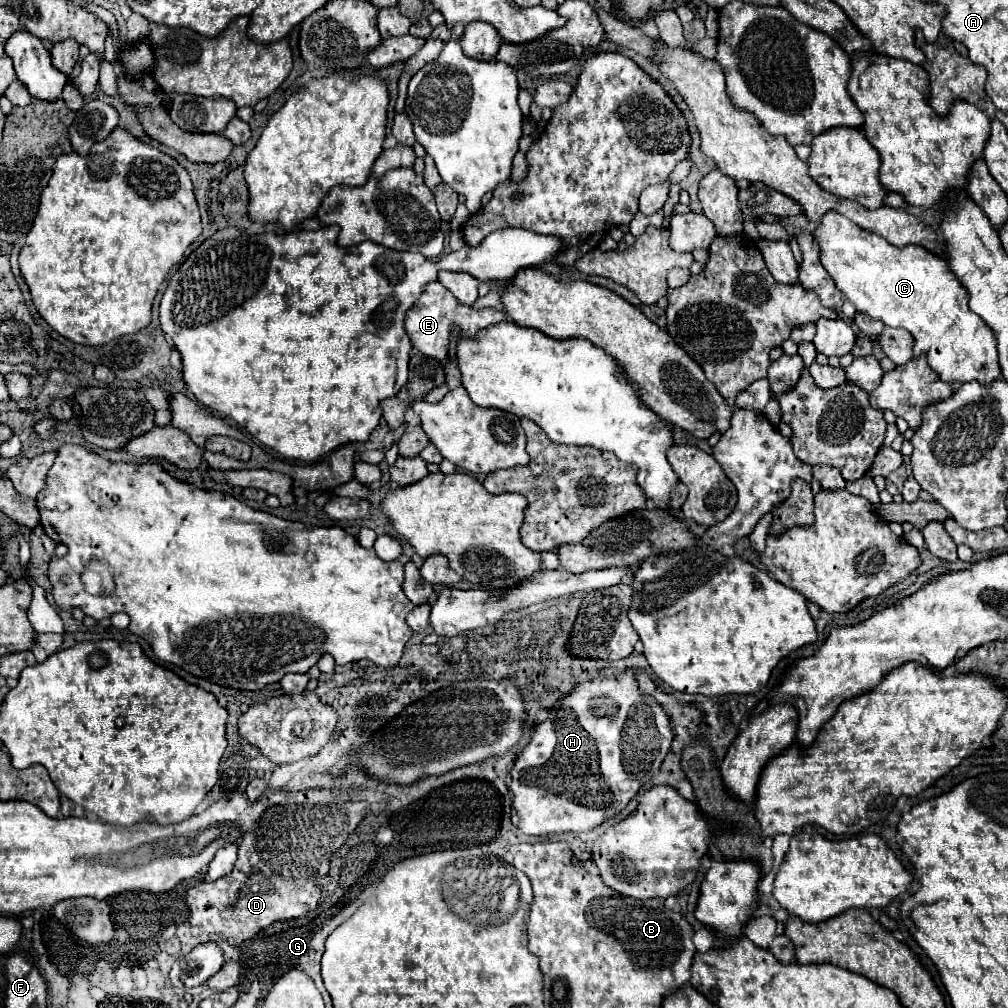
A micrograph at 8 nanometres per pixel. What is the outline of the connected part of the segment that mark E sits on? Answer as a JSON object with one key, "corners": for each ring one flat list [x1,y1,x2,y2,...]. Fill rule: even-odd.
{"corners":[[438,281,428,283,420,295,420,299,412,305,412,309,408,309,408,315,404,317,404,329,408,331,410,343,414,349,418,349,420,353,434,357,438,361,446,361,448,359,448,345,450,345,450,325,460,325,460,333,464,337,476,337,476,333,480,333,482,329,504,321,506,315,502,311,496,309,480,309,474,311,468,305,462,305,456,301,456,297,444,289]]}

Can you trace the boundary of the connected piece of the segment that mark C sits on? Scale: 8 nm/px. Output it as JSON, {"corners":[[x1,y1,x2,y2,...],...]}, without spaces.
{"corners":[[836,211,822,217,814,237,822,249,822,265,844,297,872,319,910,331,914,337,914,357,926,355,928,365,942,381,978,381,982,387,988,387,1002,377,994,333,970,311,968,291,956,275,952,275,946,261,918,245,898,249]]}

